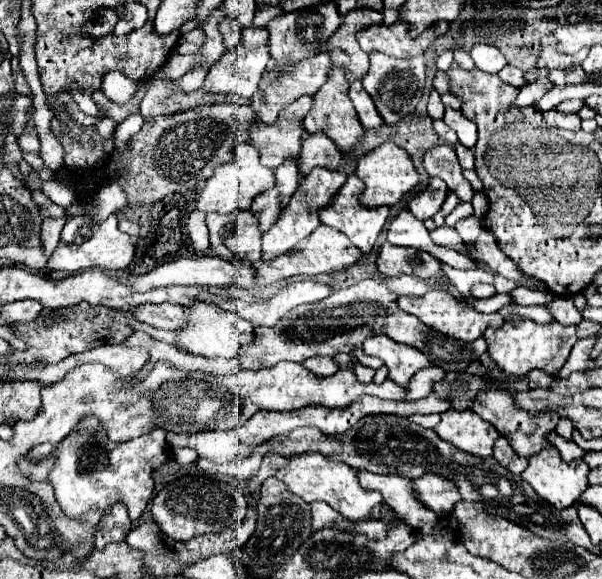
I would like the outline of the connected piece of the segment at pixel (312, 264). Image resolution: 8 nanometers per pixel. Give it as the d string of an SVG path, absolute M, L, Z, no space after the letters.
M319 225L309 237L307 237L307 247L305 249L291 249L287 251L285 255L281 255L279 259L273 259L271 263L263 263L263 261L255 261L255 263L249 263L255 271L257 271L257 277L255 281L259 285L273 285L273 283L279 283L279 281L285 281L289 277L297 277L297 275L331 275L331 273L337 273L337 271L343 271L351 265L355 265L359 259L363 257L361 251L357 251L355 247L351 247L351 243L347 243L347 239L335 231L333 227L327 227L327 225Z

